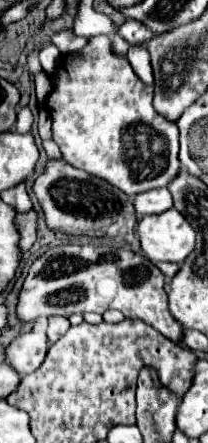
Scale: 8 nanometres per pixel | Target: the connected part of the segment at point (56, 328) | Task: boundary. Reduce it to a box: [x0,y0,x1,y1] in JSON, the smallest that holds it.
[47,317,69,345]

